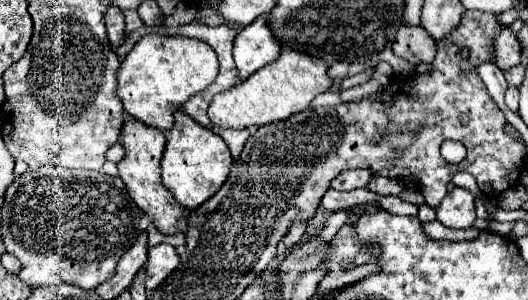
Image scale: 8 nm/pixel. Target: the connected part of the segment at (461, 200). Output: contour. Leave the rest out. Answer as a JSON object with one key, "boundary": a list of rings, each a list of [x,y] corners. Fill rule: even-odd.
{"boundary":[[[456,187],[436,209],[436,219],[450,229],[468,229],[474,225],[474,197],[466,189]]]}

